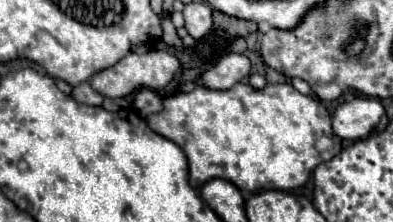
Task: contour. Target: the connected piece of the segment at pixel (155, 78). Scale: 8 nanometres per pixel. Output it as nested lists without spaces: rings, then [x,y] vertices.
[[[154,49],[154,51],[142,53],[142,55],[128,53],[116,65],[94,73],[92,79],[90,79],[90,85],[94,87],[94,91],[98,91],[104,97],[112,97],[112,99],[114,97],[128,97],[128,95],[132,95],[134,91],[138,91],[142,87],[148,87],[148,89],[162,89],[162,87],[166,87],[174,79],[178,69],[180,69],[180,61],[178,61],[178,57],[172,55],[172,51],[158,51],[158,49]]]

